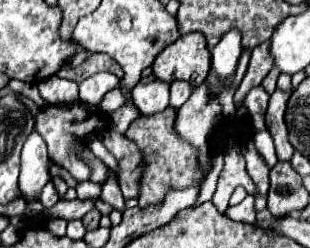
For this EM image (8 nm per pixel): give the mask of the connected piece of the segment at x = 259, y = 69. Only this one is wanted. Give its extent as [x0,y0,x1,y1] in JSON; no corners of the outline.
[233,43,271,107]

